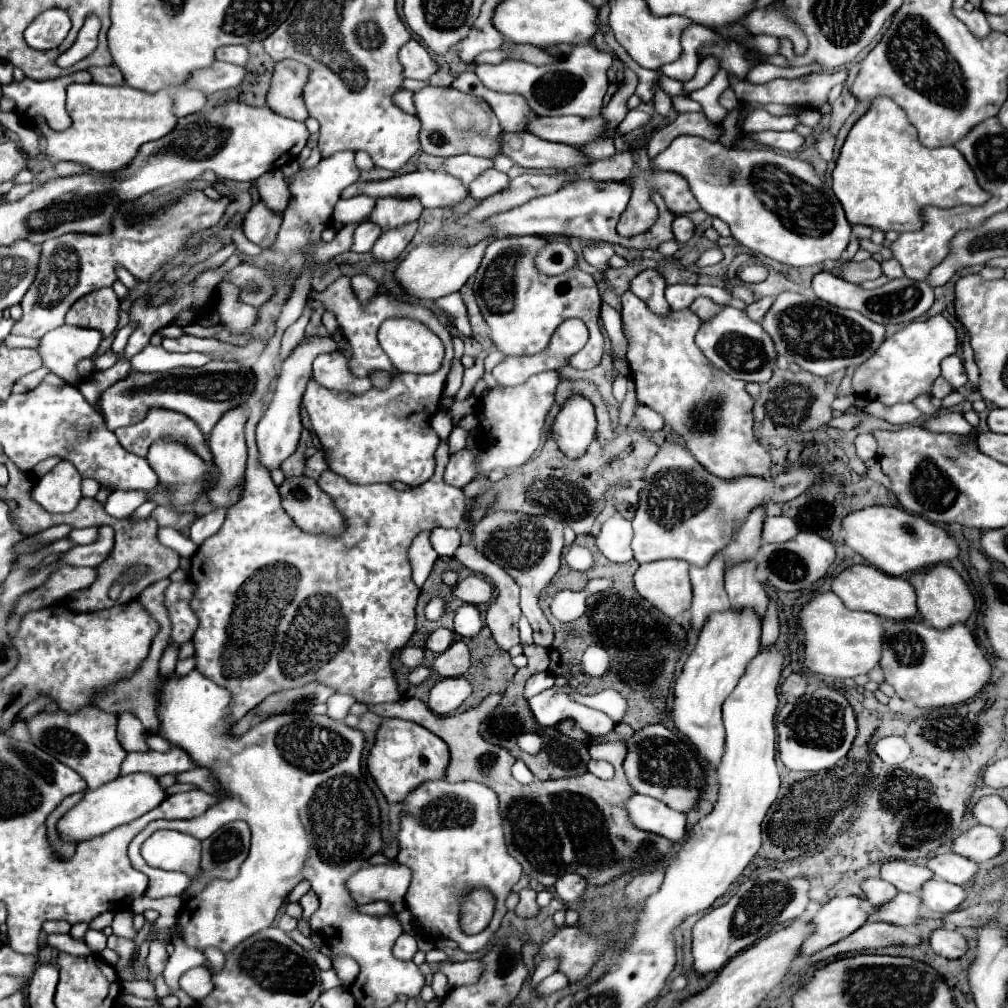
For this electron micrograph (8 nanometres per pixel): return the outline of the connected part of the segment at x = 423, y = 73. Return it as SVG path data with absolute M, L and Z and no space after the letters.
M409 40L401 52L399 52L399 60L403 64L405 70L405 78L415 78L415 80L429 80L437 70L439 70L439 62L435 60L435 56L431 56L427 52L427 48L423 44L419 44L417 40Z

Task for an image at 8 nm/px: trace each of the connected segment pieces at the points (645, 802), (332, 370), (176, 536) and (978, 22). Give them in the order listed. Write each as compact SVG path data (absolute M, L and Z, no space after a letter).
M635 794L627 802L627 814L631 816L631 822L637 828L645 828L647 832L667 836L673 842L679 842L685 838L687 814L669 808L667 804L655 798Z
M339 351L319 354L315 358L313 368L313 378L323 388L349 394L365 394L371 390L371 380L367 376L353 376L348 367L348 360Z
M168 527L159 528L158 540L159 542L163 542L165 546L173 548L173 550L175 550L179 556L183 556L183 558L191 558L191 556L197 552L197 548L199 548L195 542L187 540L181 532L177 532L177 530Z
M955 10L955 16L969 26L969 30L973 32L973 36L977 38L985 38L991 32L991 26L987 22L985 16L969 16L965 10Z

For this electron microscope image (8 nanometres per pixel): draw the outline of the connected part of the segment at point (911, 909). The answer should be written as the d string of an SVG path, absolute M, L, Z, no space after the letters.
M899 894L895 900L891 900L891 904L877 908L875 916L883 922L889 922L889 924L913 926L921 918L921 900L919 900L919 896Z

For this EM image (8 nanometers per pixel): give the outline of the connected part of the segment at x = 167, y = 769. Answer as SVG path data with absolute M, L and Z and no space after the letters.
M173 746L167 754L157 754L153 750L147 754L137 754L137 752L127 754L127 758L121 764L119 776L127 776L127 774L135 774L135 772L147 772L155 778L161 778L165 774L179 774L179 772L185 772L191 768L195 768L195 764L187 756L187 752Z

